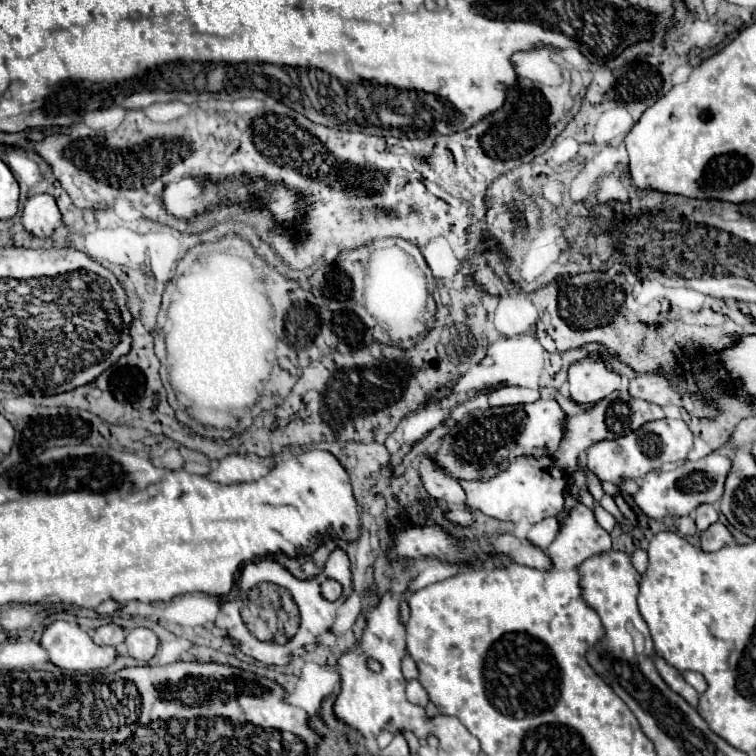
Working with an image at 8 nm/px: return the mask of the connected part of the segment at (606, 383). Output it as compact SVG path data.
M600 357L584 359L568 371L570 397L578 405L594 405L620 389L620 377Z

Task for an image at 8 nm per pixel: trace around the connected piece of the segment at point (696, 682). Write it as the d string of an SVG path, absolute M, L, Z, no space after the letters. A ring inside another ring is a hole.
M684 671L684 679L698 691L698 693L704 693L706 691L706 681L700 673L694 673L694 671Z

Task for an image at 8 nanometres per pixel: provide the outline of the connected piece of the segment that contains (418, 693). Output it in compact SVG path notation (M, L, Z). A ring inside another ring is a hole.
M416 679L408 683L408 687L406 687L406 697L408 697L410 703L420 705L420 707L426 707L428 701L430 701L430 699L428 699L428 693L424 691L424 687L422 687Z

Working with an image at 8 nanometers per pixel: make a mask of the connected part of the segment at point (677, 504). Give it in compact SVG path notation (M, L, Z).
M712 453L698 461L686 461L672 471L652 471L642 479L642 487L634 495L634 501L652 519L662 519L668 515L690 515L696 507L704 503L716 503L722 497L730 467L732 461L728 457Z

